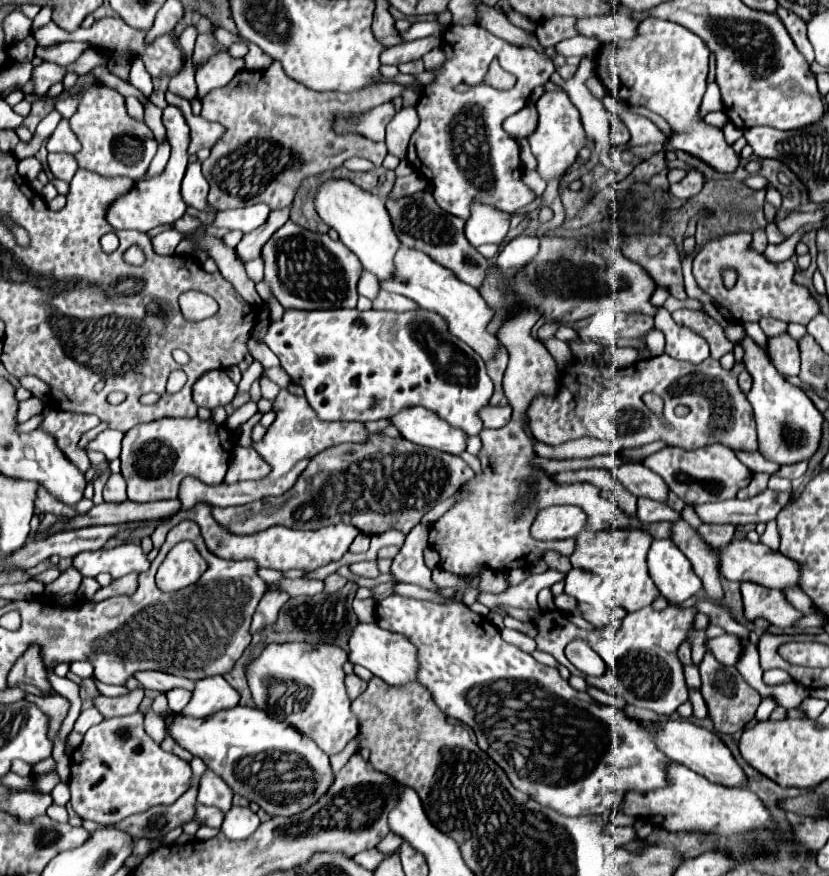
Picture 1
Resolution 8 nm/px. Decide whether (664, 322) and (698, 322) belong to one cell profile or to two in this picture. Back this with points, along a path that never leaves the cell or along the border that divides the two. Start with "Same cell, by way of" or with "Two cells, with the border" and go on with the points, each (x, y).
Two cells, with the border (671, 314), (672, 319), (680, 327), (690, 328), (694, 333), (704, 337), (709, 345), (710, 356)

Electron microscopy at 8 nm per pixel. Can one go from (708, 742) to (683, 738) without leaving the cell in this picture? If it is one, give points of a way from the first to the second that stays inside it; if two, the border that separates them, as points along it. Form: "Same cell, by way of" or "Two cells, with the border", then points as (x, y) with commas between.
Same cell, by way of (697, 746)

